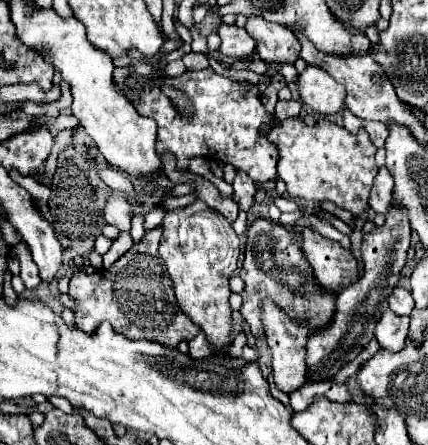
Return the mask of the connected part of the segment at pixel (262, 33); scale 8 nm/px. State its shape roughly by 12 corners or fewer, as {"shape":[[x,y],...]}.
{"shape":[[246,16],[262,60],[294,64],[300,42],[282,24]]}

